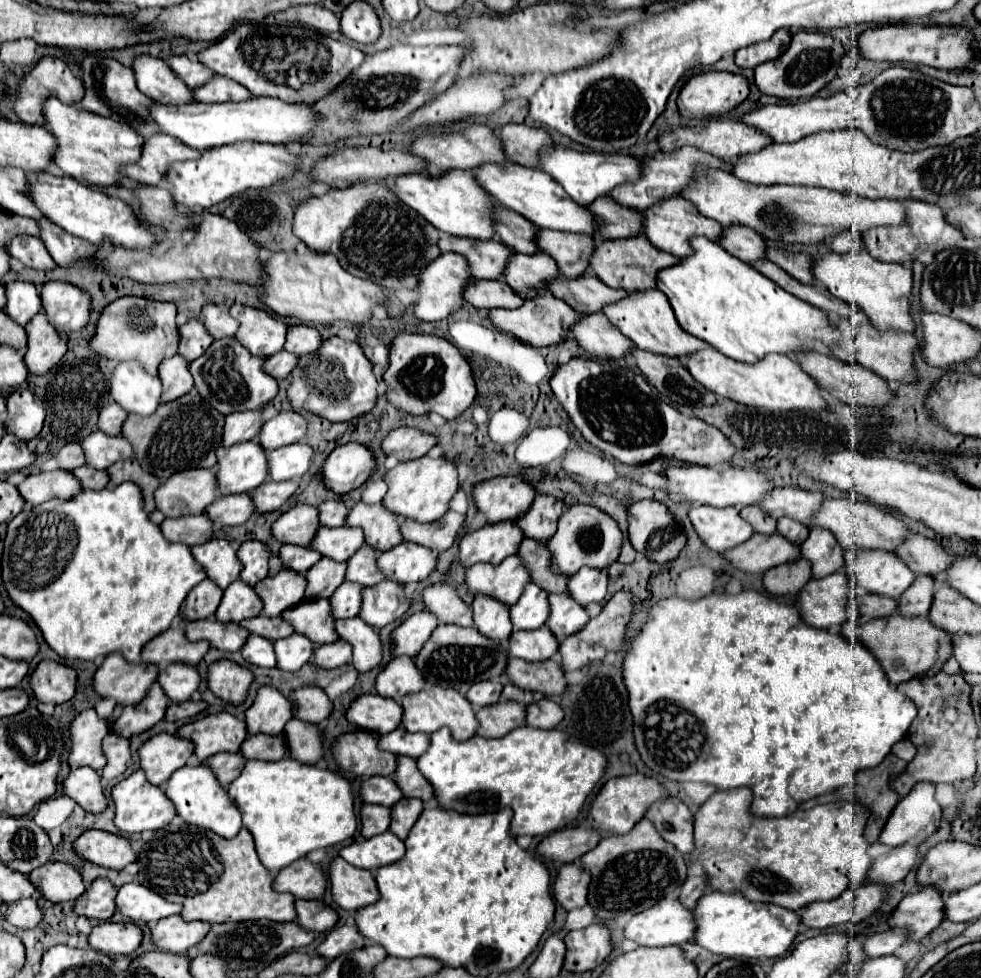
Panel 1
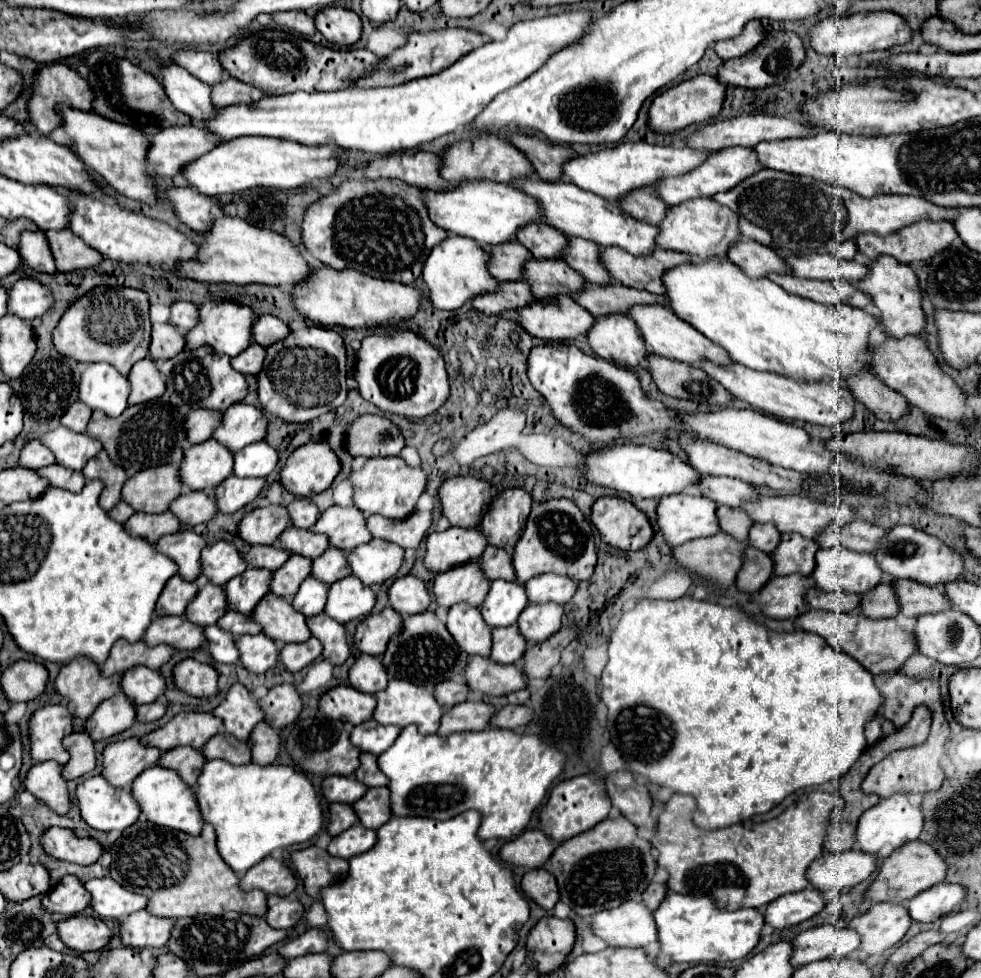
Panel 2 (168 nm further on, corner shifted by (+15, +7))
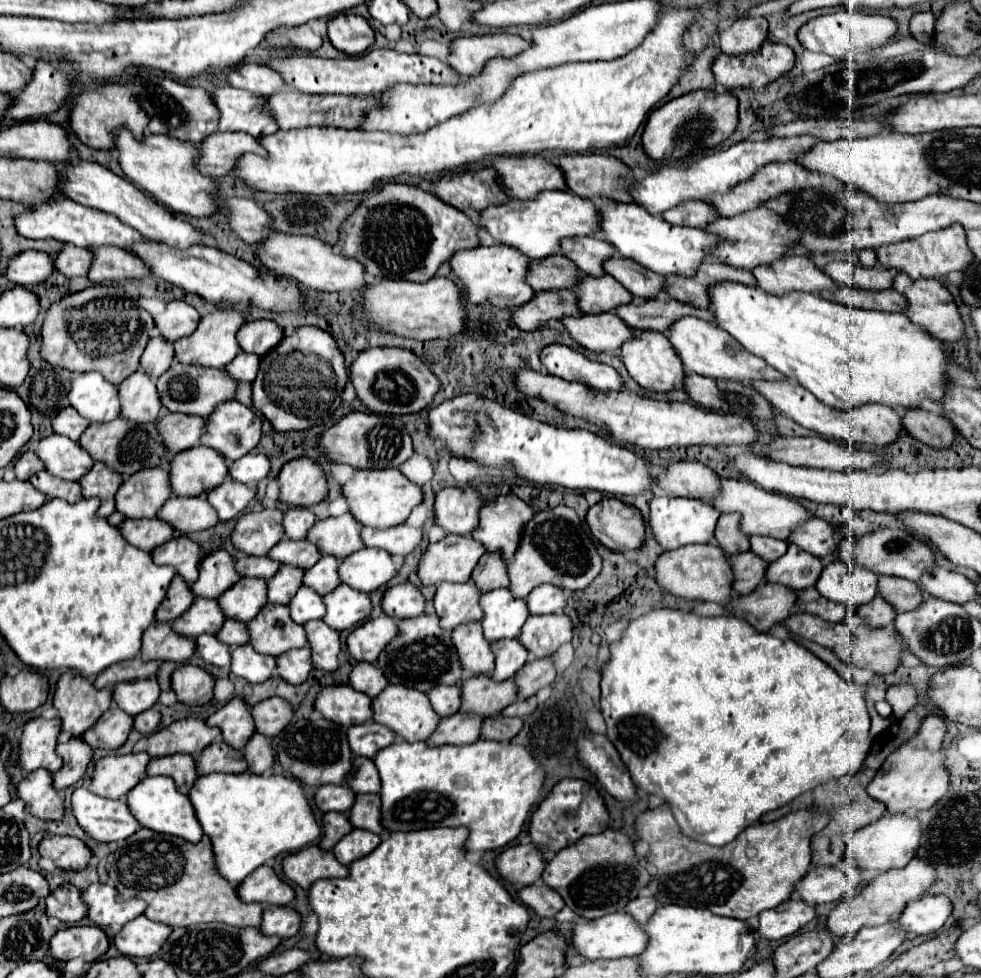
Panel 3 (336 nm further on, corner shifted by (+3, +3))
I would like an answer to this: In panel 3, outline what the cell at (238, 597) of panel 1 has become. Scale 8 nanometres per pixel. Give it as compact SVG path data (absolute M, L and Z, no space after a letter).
M196 598L194 604L184 612L184 616L172 622L172 630L186 638L196 638L200 634L216 634L224 624L224 612L216 600Z

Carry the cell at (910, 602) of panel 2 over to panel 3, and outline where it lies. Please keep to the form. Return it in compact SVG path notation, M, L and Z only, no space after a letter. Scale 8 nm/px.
M880 576L878 578L878 594L892 604L896 612L914 610L922 602L922 594L916 592L914 582L896 578L896 576Z

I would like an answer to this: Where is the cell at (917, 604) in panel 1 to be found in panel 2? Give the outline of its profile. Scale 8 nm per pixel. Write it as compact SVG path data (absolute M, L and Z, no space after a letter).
M882 582L862 596L862 614L870 618L894 618L900 612L900 602L894 592L894 582Z

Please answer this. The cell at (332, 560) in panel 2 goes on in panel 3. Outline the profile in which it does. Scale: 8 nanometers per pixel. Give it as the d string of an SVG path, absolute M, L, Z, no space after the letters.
M322 556L312 568L304 572L302 584L324 596L326 592L332 592L336 586L340 586L336 568L338 568L338 560L334 556Z

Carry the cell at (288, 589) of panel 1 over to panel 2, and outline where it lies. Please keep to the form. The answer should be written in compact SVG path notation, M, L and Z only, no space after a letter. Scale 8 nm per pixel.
M248 568L244 574L232 578L224 590L228 596L228 608L242 614L252 614L256 604L270 592L272 572L266 568Z

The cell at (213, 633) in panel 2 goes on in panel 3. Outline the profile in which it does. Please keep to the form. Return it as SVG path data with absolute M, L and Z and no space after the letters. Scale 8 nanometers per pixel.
M198 636L196 640L196 654L206 662L206 664L212 664L212 666L218 666L218 668L228 668L230 666L230 646L222 644L220 640L216 640L216 636Z

